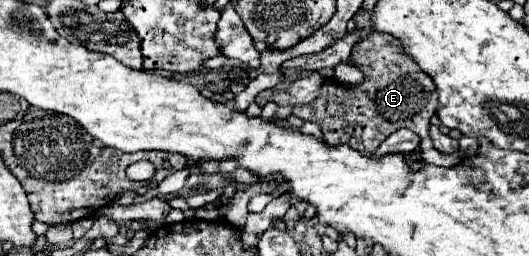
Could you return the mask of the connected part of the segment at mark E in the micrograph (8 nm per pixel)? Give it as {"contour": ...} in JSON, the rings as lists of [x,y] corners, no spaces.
{"contour":[[[374,32],[352,50],[356,68],[362,70],[364,82],[360,86],[346,86],[336,80],[326,80],[320,96],[310,104],[298,104],[294,116],[314,122],[322,128],[322,140],[328,146],[348,144],[352,150],[358,150],[364,156],[372,152],[398,128],[410,128],[420,136],[422,158],[434,166],[454,166],[460,164],[460,154],[440,154],[434,150],[428,136],[430,118],[438,106],[438,92],[428,74],[424,74],[416,62],[402,54],[400,42],[390,34]]]}

